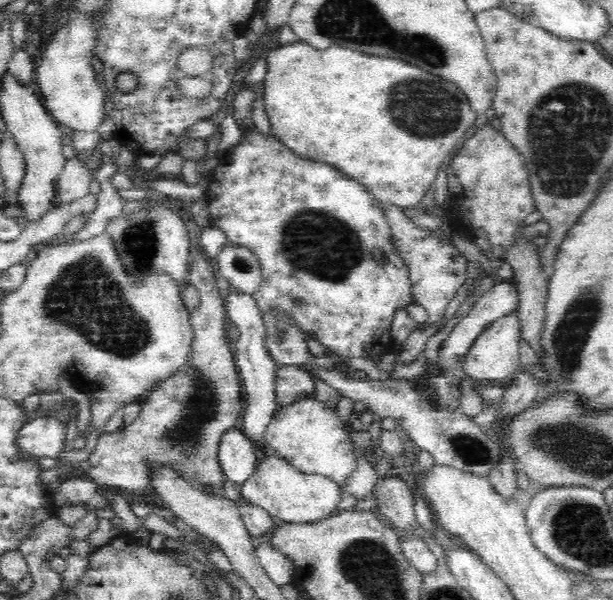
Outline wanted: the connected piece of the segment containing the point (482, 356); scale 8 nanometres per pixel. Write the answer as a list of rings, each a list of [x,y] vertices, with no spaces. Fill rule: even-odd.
[[[516,311],[510,315],[497,319],[472,344],[466,357],[464,372],[476,380],[487,379],[492,383],[510,381],[516,377],[521,365],[520,361],[521,327]]]

